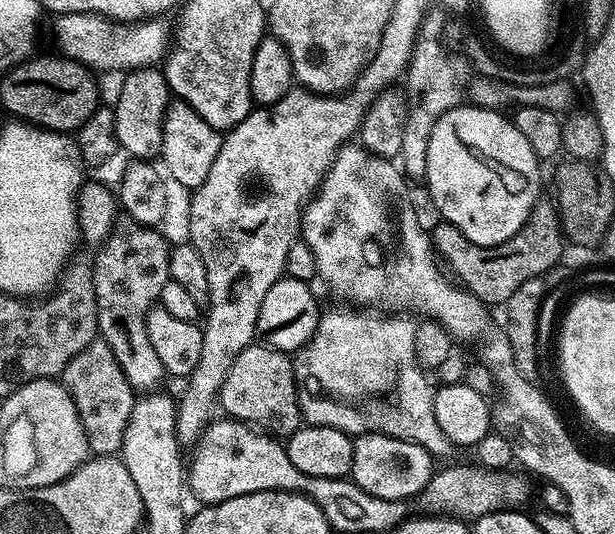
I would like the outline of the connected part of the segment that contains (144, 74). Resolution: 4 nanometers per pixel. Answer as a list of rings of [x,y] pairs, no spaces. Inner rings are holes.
[[[141,66],[136,70],[126,71],[122,78],[119,95],[113,101],[117,140],[124,151],[128,150],[127,154],[132,159],[154,159],[161,148],[163,113],[167,110],[169,101],[167,78],[162,69],[155,66]]]

